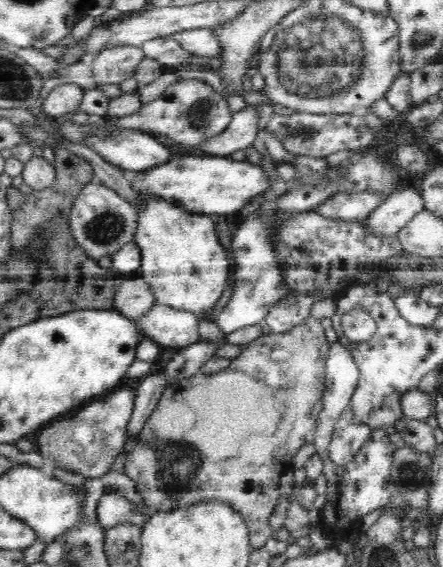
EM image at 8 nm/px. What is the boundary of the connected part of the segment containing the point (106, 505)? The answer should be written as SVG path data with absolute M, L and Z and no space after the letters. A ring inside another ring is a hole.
M107 490L103 497L98 501L97 519L104 528L114 527L115 525L132 522L134 525L142 526L152 515L152 510L143 502L140 513L133 509L133 505L118 493Z

